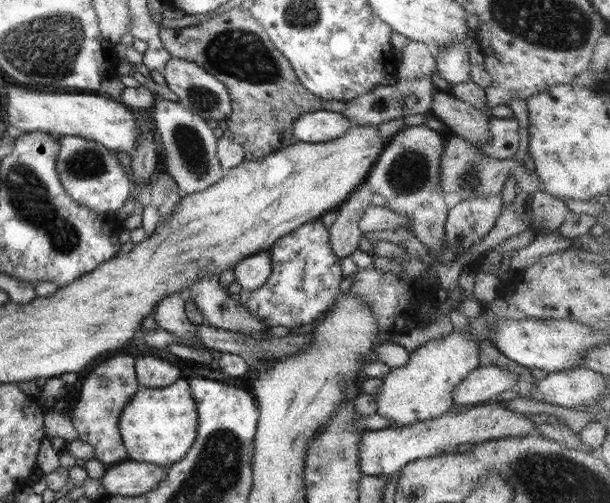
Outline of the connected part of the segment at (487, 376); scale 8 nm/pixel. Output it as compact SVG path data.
M481 365L469 374L453 391L454 406L496 400L500 393L515 390L519 375L510 368L497 365Z

